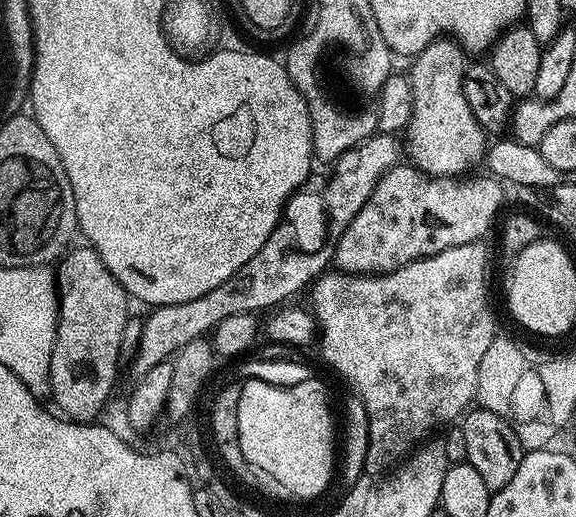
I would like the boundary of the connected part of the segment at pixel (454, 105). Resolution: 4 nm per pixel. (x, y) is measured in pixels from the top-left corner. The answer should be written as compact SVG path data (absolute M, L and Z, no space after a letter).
M452 36L438 37L427 47L423 47L421 53L412 58L413 70L408 70L407 76L413 92L413 106L411 107L411 119L403 130L403 141L409 144L408 160L414 168L430 177L459 177L468 174L472 165L481 165L487 150L487 133L471 113L467 98L463 93L463 81L467 68L466 50L462 49L459 42Z

